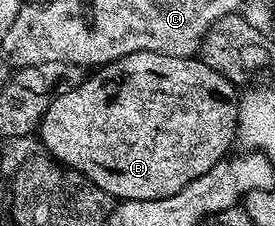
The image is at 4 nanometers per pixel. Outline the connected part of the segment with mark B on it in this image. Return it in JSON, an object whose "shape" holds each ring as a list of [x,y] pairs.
{"shape":[[[137,51],[133,55],[125,55],[121,59],[110,61],[107,65],[98,66],[92,73],[95,73],[92,77],[91,74],[84,76],[82,83],[73,87],[73,91],[65,91],[65,95],[57,95],[57,99],[53,99],[49,111],[45,111],[43,122],[39,124],[37,137],[43,140],[44,147],[48,149],[44,150],[60,165],[85,174],[97,187],[101,187],[101,191],[105,191],[113,199],[152,201],[153,199],[165,199],[169,195],[177,195],[181,191],[181,187],[189,187],[189,183],[193,183],[193,179],[205,175],[205,171],[209,171],[209,167],[224,160],[232,152],[231,144],[234,146],[237,141],[235,128],[239,118],[240,94],[232,81],[225,79],[225,75],[213,71],[213,67],[206,65],[203,60],[195,57],[161,55],[153,51]]]}

